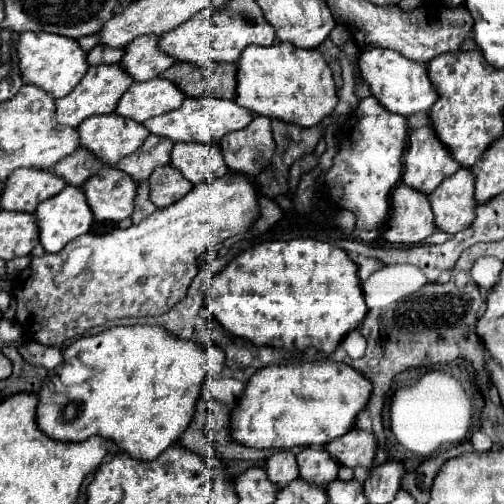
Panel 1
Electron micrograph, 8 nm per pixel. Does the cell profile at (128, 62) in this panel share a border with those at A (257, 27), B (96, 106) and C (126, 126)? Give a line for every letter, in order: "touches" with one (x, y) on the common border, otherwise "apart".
A: touches (162, 49)
B: touches (127, 72)
C: apart

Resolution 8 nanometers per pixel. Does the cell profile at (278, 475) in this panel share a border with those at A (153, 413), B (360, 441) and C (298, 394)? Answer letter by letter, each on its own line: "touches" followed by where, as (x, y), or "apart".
A: apart
B: apart
C: touches (285, 448)

